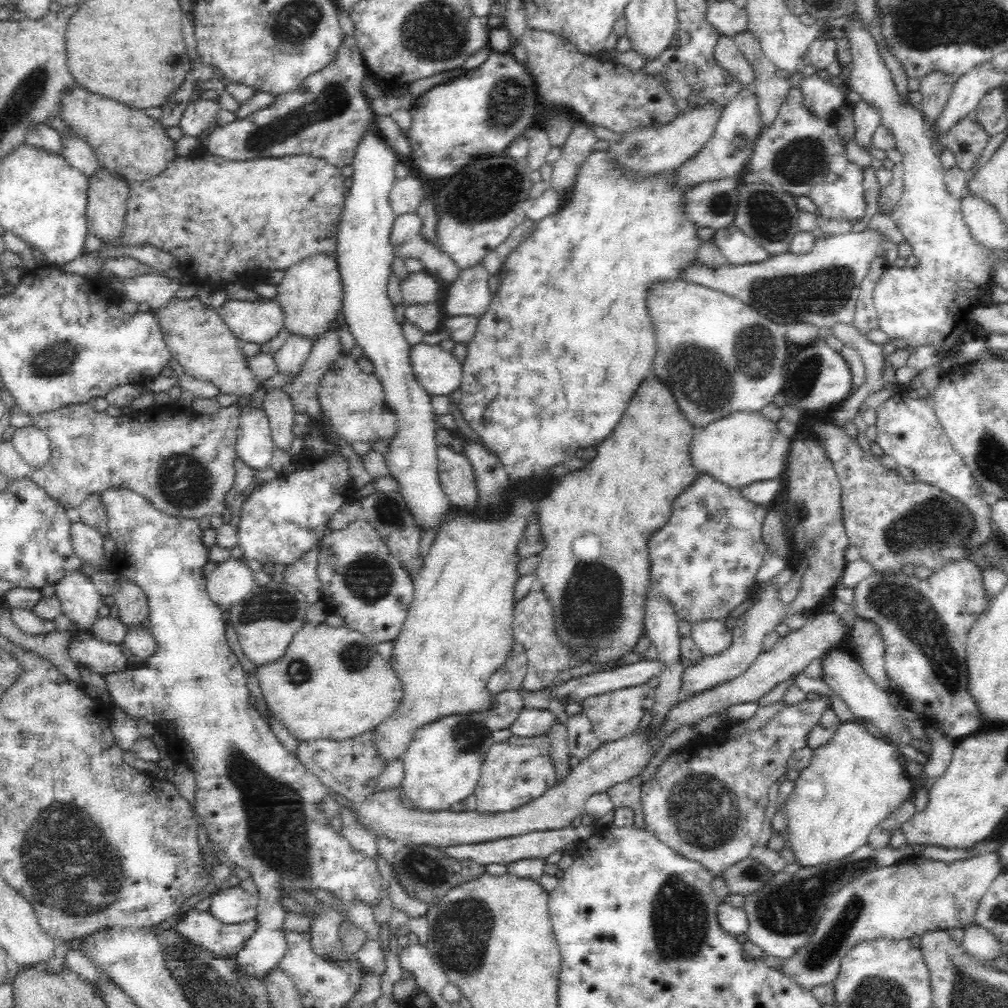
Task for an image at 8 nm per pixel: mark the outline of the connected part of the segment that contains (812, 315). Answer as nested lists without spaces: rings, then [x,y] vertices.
[[[866,228],[861,232],[850,231],[846,234],[830,235],[824,239],[817,238],[808,254],[795,255],[788,251],[770,256],[762,262],[749,265],[733,265],[726,262],[717,268],[706,267],[699,261],[694,261],[682,269],[679,277],[737,298],[752,306],[762,316],[783,326],[788,323],[810,322],[818,328],[830,328],[835,322],[842,322],[845,325],[853,321],[856,301],[861,291],[861,282],[866,276],[869,262],[874,257],[886,253],[884,245],[887,242],[888,240],[880,232]]]

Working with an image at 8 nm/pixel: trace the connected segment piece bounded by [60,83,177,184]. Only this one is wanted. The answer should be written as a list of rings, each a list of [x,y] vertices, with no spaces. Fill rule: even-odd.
[[[76,83],[71,89],[61,94],[61,114],[70,130],[84,139],[94,150],[98,162],[103,167],[126,177],[128,184],[146,180],[160,174],[176,156],[175,141],[167,133],[167,129],[159,121],[145,113],[145,109],[137,109],[124,103],[114,102],[111,98],[94,94]]]

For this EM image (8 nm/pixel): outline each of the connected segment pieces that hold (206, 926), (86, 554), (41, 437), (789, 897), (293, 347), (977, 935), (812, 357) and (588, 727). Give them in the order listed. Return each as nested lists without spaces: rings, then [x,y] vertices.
[[[194,909],[187,912],[172,928],[189,943],[200,946],[218,957],[235,957],[258,927],[258,920],[223,924],[210,912]]]
[[[81,520],[71,522],[70,535],[74,552],[83,563],[89,563],[98,570],[114,570],[110,560],[103,560],[103,537]]]
[[[24,426],[14,430],[10,442],[33,470],[46,466],[52,456],[47,435],[37,427]]]
[[[866,843],[852,854],[838,860],[822,862],[816,866],[802,866],[792,875],[784,871],[774,873],[764,884],[764,888],[746,896],[742,910],[748,920],[748,930],[745,932],[748,941],[760,947],[766,955],[784,960],[792,958],[794,952],[808,944],[812,932],[818,928],[826,904],[834,893],[860,875],[877,868],[896,865],[906,856],[912,856],[913,852],[914,848],[908,844],[898,849],[891,845],[876,849]]]
[[[289,333],[283,345],[273,354],[277,372],[288,375],[291,383],[309,357],[313,344],[314,339],[306,335]]]
[[[970,925],[963,930],[964,938],[962,938],[961,948],[966,953],[986,962],[1000,958],[1004,944],[1000,943],[1000,940],[990,934],[986,928]]]
[[[816,339],[812,344],[799,347],[785,364],[784,375],[785,384],[781,390],[781,394],[786,396],[788,404],[792,404],[792,407],[802,411],[830,410],[842,404],[845,399],[848,399],[850,388],[852,388],[852,373],[850,373],[846,359],[842,357],[842,353],[828,346],[824,339]]]
[[[583,712],[569,716],[565,725],[569,752],[577,762],[588,758],[603,745],[592,728],[591,720]]]

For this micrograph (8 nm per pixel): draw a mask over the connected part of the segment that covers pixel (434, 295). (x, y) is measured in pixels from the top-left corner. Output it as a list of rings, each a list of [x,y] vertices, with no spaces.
[[[425,270],[411,272],[401,280],[400,286],[406,305],[434,303],[438,300],[438,282]]]

